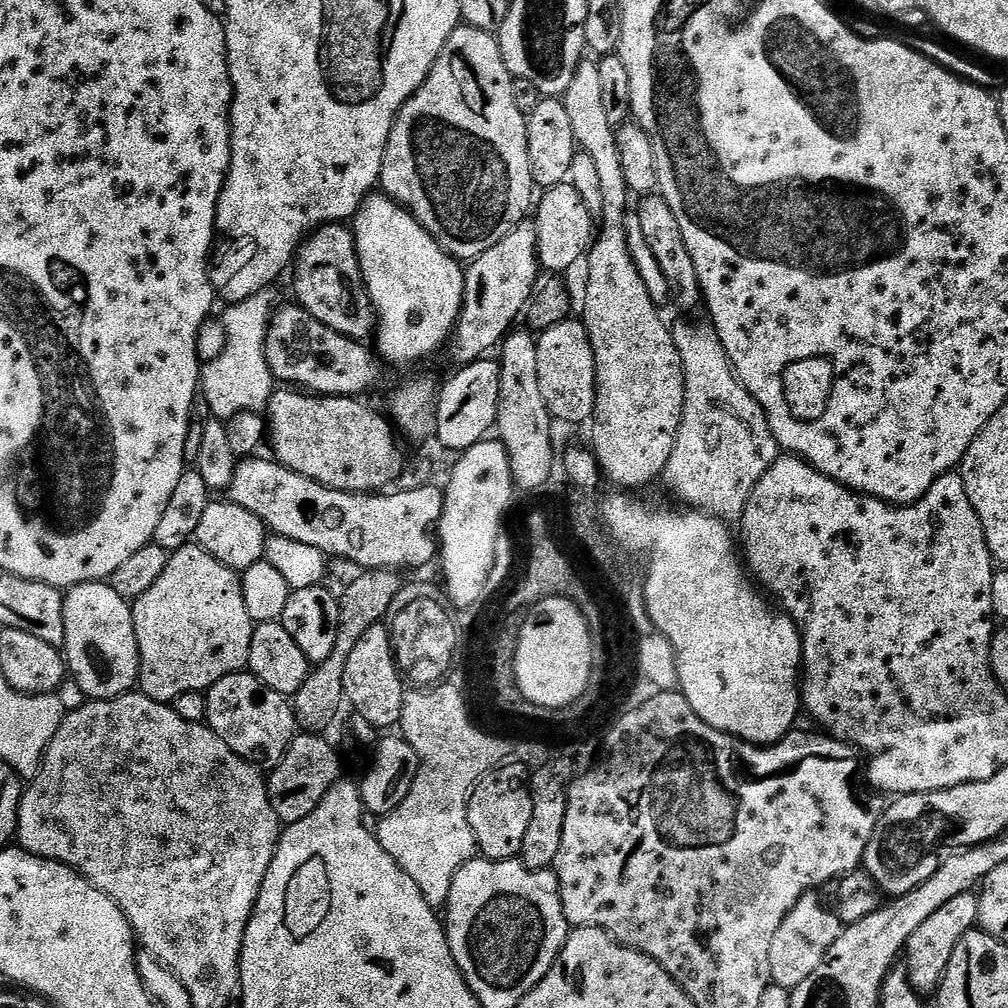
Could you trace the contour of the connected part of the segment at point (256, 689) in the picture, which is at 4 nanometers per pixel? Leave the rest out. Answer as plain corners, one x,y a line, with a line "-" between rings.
251,671
235,672
222,678
208,689
206,699
208,699
208,717
206,717
208,727
214,734
218,734
218,738
222,738
222,742
226,742
226,746
230,746
230,750
234,750
234,754
238,754
250,764
257,766
279,764
286,750
292,745
293,736
297,735
296,713
289,697
266,686
257,676
252,675

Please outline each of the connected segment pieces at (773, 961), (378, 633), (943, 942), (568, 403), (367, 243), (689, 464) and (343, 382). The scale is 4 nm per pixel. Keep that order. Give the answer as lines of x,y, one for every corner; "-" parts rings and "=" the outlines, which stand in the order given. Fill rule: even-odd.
815,895
803,896
798,903
783,917
770,942
768,965
772,975
771,983
789,990
796,988
800,982
814,974
818,964
826,960
828,951
841,934
842,923
837,913
827,912
816,901
=
383,623
366,630
346,663
344,695
352,703
352,712
366,718
377,730
392,730
404,715
405,681
396,667
396,653
392,651
392,634
-
401,680
401,681
400,681
-
393,727
393,728
392,728
-
388,728
388,729
384,729
=
975,891
958,894
956,898
950,898
950,902
938,906
938,910
934,910
934,914
930,914
930,918
926,918
926,922
922,922
922,926
909,938
906,947
906,975
917,992
932,994
939,989
950,954
954,954
954,946
958,946
961,938
977,927
979,905
980,901
=
579,319
563,320
558,326
550,326
539,333
536,340
538,354
538,383
541,386
542,397
551,415
557,421
565,420
568,424
587,425
596,410
596,359
592,343
588,337
588,330
=
387,194
369,195
361,204
354,217
356,253
360,259
360,269
364,275
364,285
372,299
378,317
378,327
374,341
380,347
379,355
392,364
416,364
427,356
432,356
440,347
451,341
460,311
464,309
465,269
461,261
449,256
440,246
439,239
419,224
407,208
396,203
=
718,350
710,352
714,352
712,356
718,356
714,358
718,362
712,362
714,372
684,372
684,413
676,435
676,445
668,459
666,480
688,503
685,505
689,509
707,512
725,522
736,522
743,516
754,486
778,458
778,445
768,429
768,419
762,406
748,393
736,374
726,374
726,366
732,366
732,362
724,362
726,358
722,356
728,355
716,354
=
299,303
284,304
275,309
266,334
266,362
277,381
299,386
321,396
363,397
380,380
377,357
368,353
367,343
353,340
318,322

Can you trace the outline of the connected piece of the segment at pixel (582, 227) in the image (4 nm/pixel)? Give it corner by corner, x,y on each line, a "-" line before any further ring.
571,182
556,184
553,188
547,189
543,195
541,200
539,197
534,217
536,255
539,256
540,267
545,273
564,274
578,258
585,256
591,249
594,243
594,217

